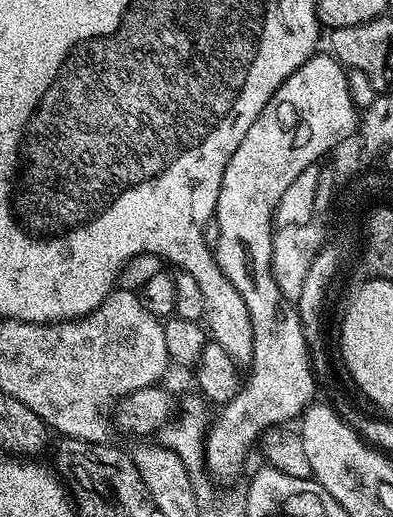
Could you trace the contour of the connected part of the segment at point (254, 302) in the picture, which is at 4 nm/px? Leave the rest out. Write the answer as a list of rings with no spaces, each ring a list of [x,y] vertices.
[[[314,54],[266,102],[262,114],[254,118],[254,126],[246,130],[246,138],[238,142],[238,150],[230,158],[222,174],[222,186],[216,203],[216,238],[214,255],[222,274],[230,278],[234,290],[242,294],[246,310],[250,310],[250,322],[254,326],[254,354],[246,383],[237,392],[236,397],[215,413],[209,423],[204,438],[204,466],[207,473],[215,480],[232,480],[244,468],[244,459],[248,451],[259,441],[260,433],[273,426],[284,426],[295,421],[309,404],[313,403],[318,386],[310,363],[303,326],[297,312],[297,305],[287,300],[278,290],[276,280],[272,277],[272,233],[276,207],[279,199],[290,187],[290,182],[306,170],[311,164],[320,162],[335,144],[340,144],[351,132],[358,128],[358,109],[351,100],[350,86],[347,85],[348,73],[343,64],[331,54]]]

